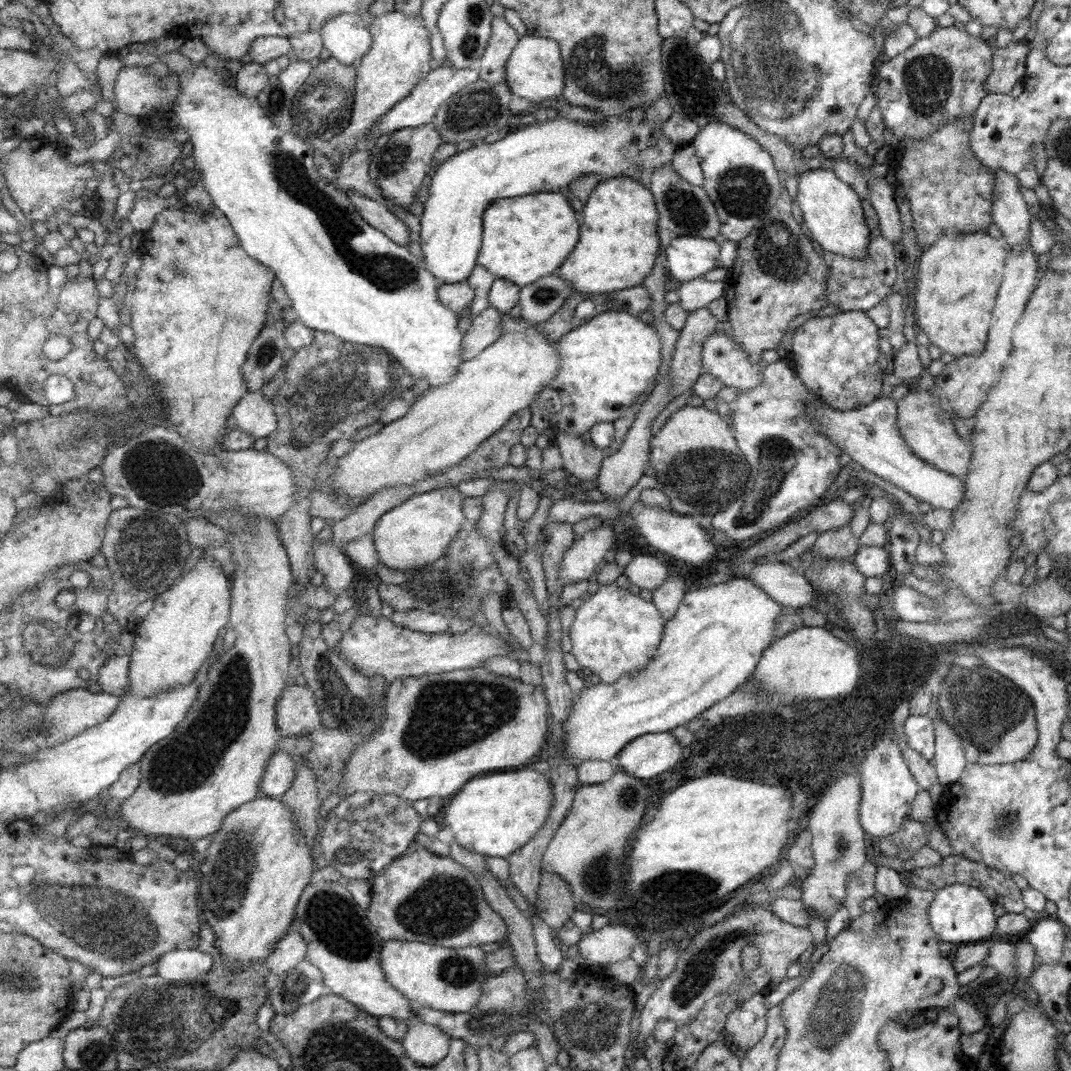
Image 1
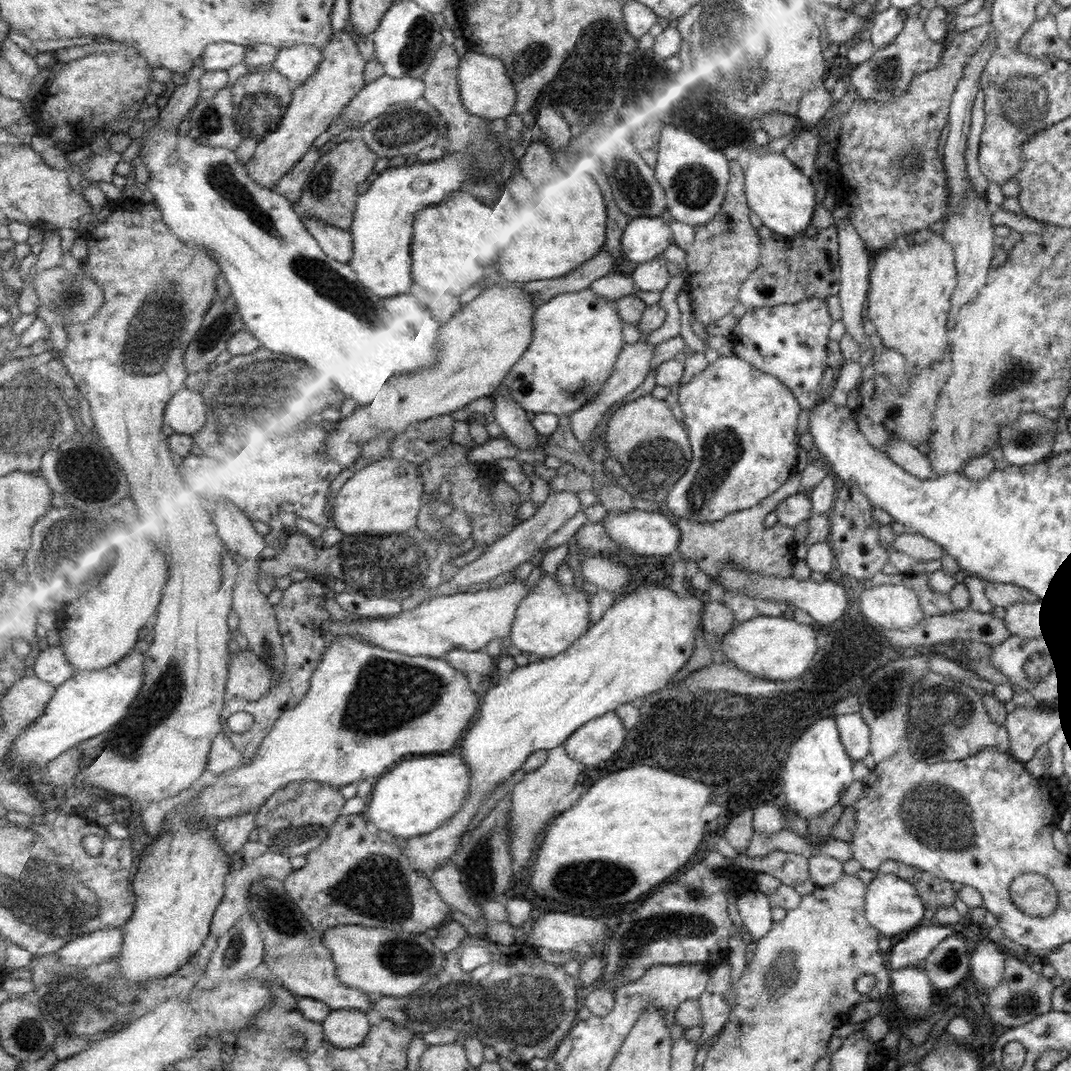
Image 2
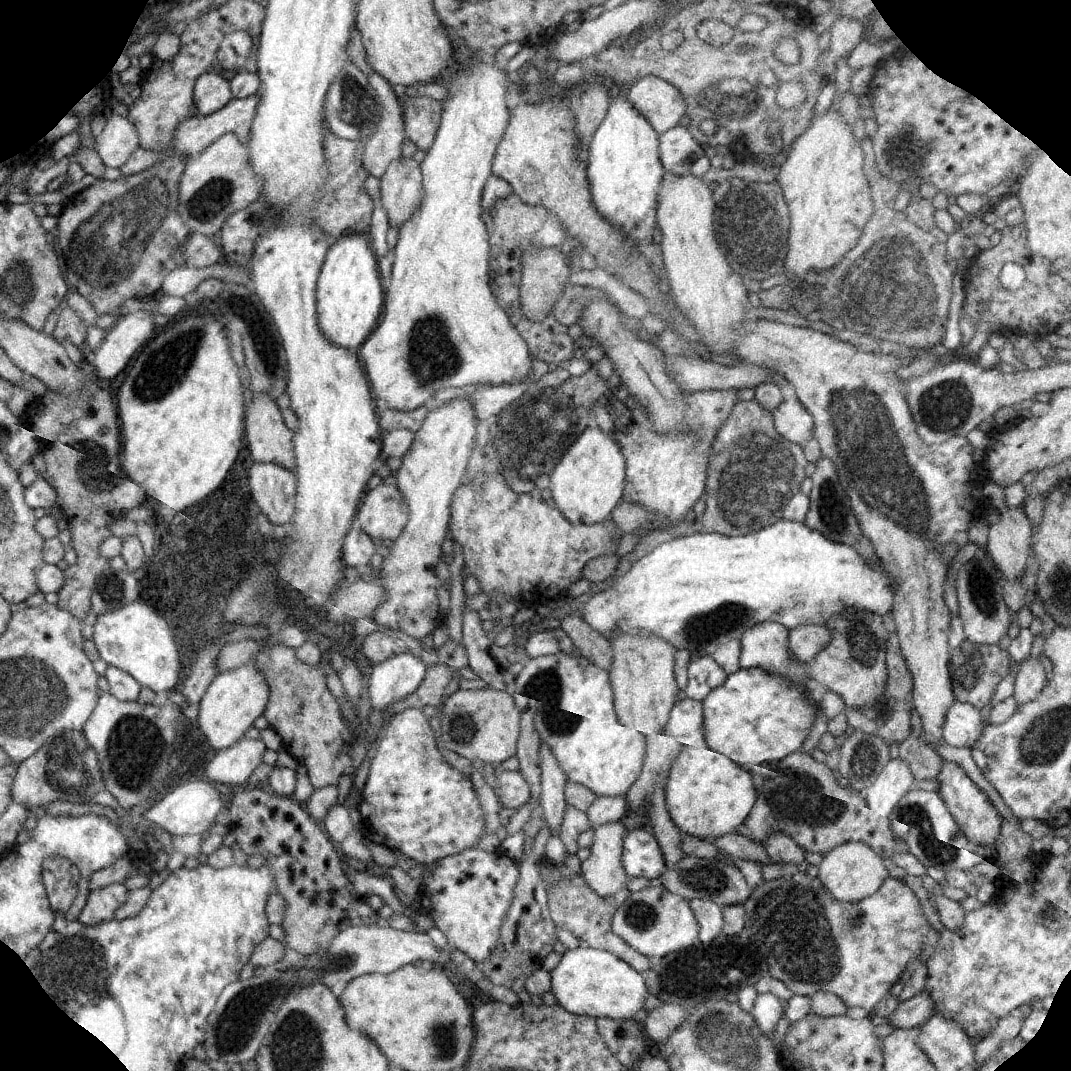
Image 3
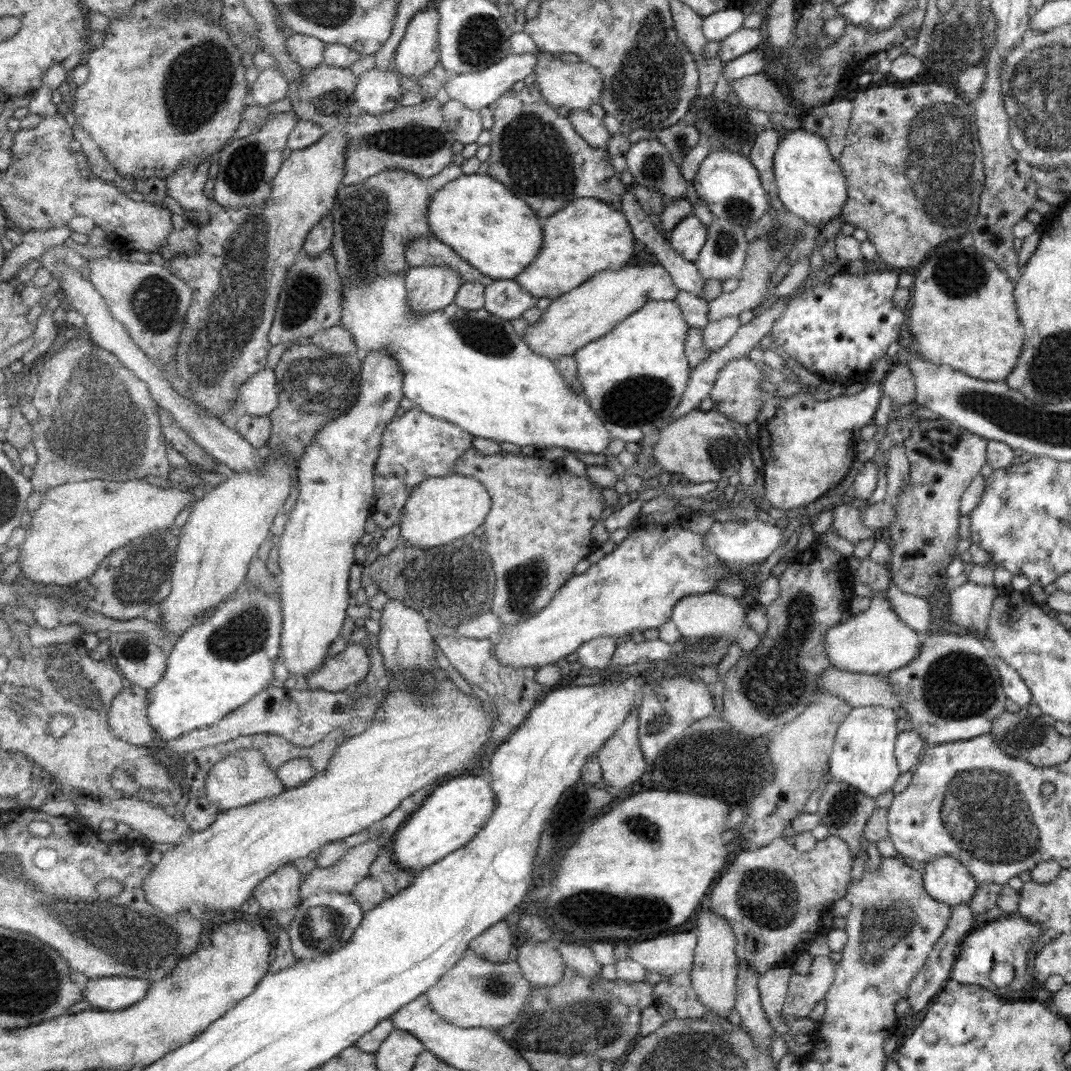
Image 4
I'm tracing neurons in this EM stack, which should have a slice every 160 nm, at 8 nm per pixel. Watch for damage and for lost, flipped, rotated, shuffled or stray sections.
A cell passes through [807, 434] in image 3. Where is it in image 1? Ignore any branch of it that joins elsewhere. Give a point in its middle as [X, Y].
[256, 415]

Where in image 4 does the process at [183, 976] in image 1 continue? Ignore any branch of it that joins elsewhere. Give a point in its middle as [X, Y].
[105, 994]

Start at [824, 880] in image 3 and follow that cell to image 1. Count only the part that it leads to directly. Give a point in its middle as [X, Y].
[536, 70]

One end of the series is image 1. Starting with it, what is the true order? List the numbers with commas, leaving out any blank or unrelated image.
1, 2, 3, 4

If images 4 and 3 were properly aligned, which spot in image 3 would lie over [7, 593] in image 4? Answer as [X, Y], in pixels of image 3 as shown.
[819, 106]

